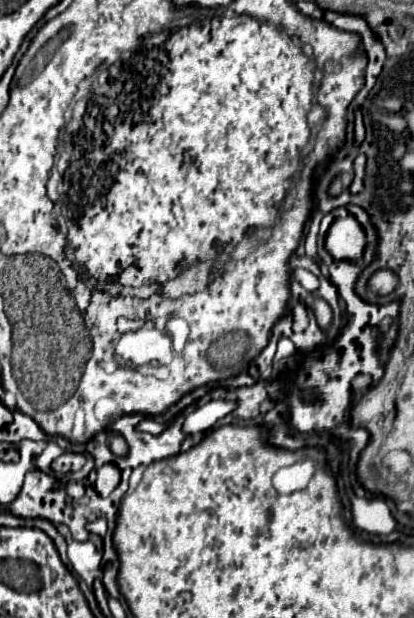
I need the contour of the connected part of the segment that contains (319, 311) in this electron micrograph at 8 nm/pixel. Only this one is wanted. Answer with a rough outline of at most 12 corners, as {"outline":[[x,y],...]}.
{"outline":[[316,298],[312,312],[320,328],[332,322],[332,310],[326,300]]}

